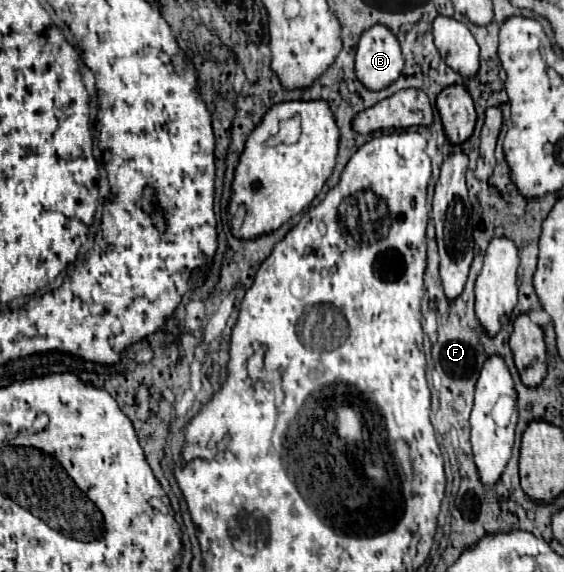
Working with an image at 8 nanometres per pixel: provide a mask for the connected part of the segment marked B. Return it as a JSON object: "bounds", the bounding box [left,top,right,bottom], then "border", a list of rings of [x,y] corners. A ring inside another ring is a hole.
{"bounds":[355,25,403,91],"border":[[[373,25],[363,31],[357,43],[355,73],[357,79],[373,91],[391,85],[403,69],[403,55],[397,37],[385,25]]]}

